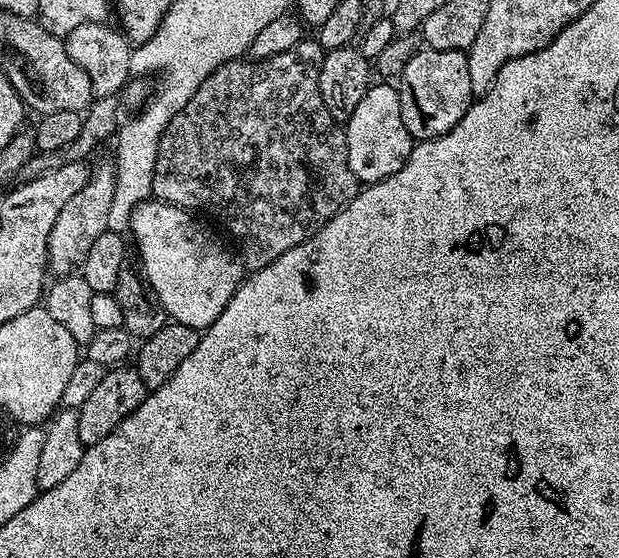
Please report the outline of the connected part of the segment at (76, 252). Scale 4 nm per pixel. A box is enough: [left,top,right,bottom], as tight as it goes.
[45,164,117,277]

